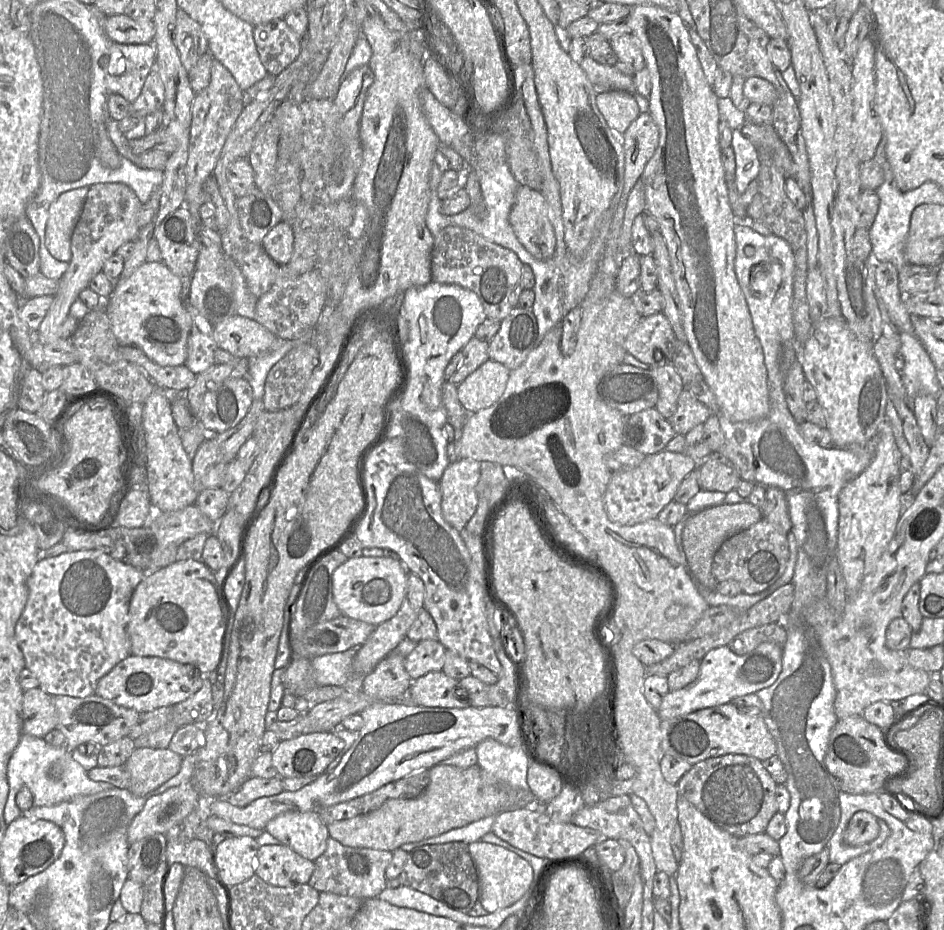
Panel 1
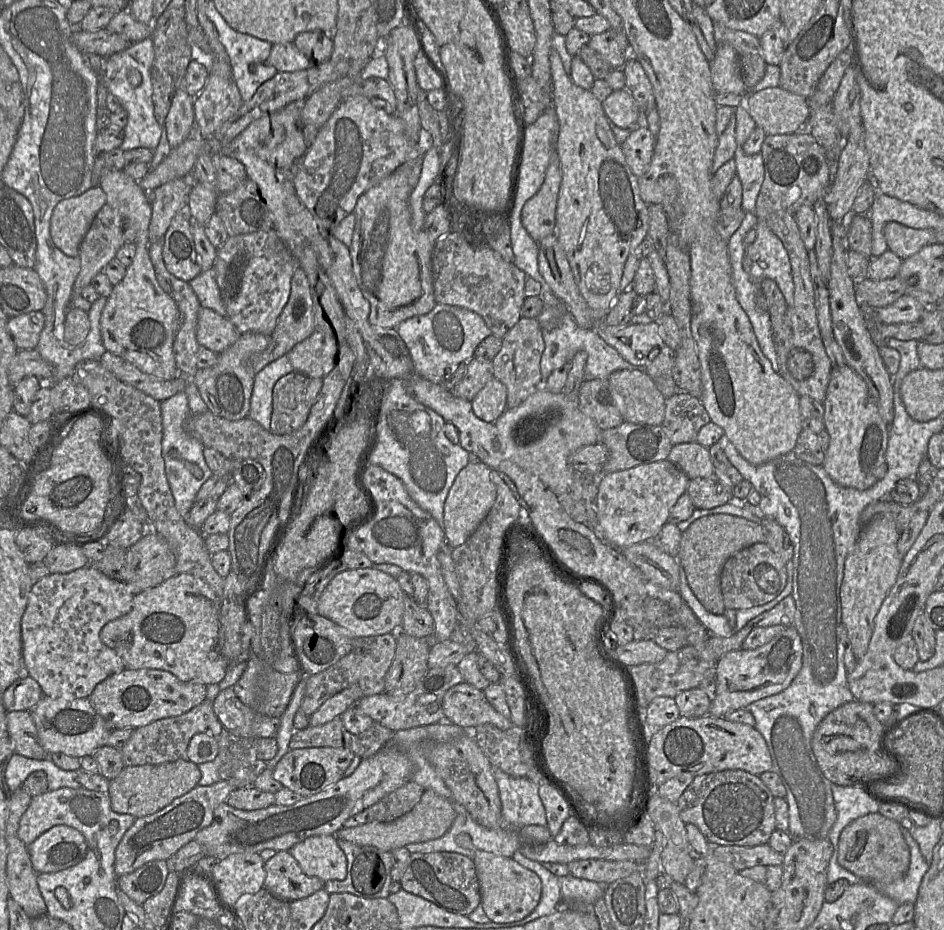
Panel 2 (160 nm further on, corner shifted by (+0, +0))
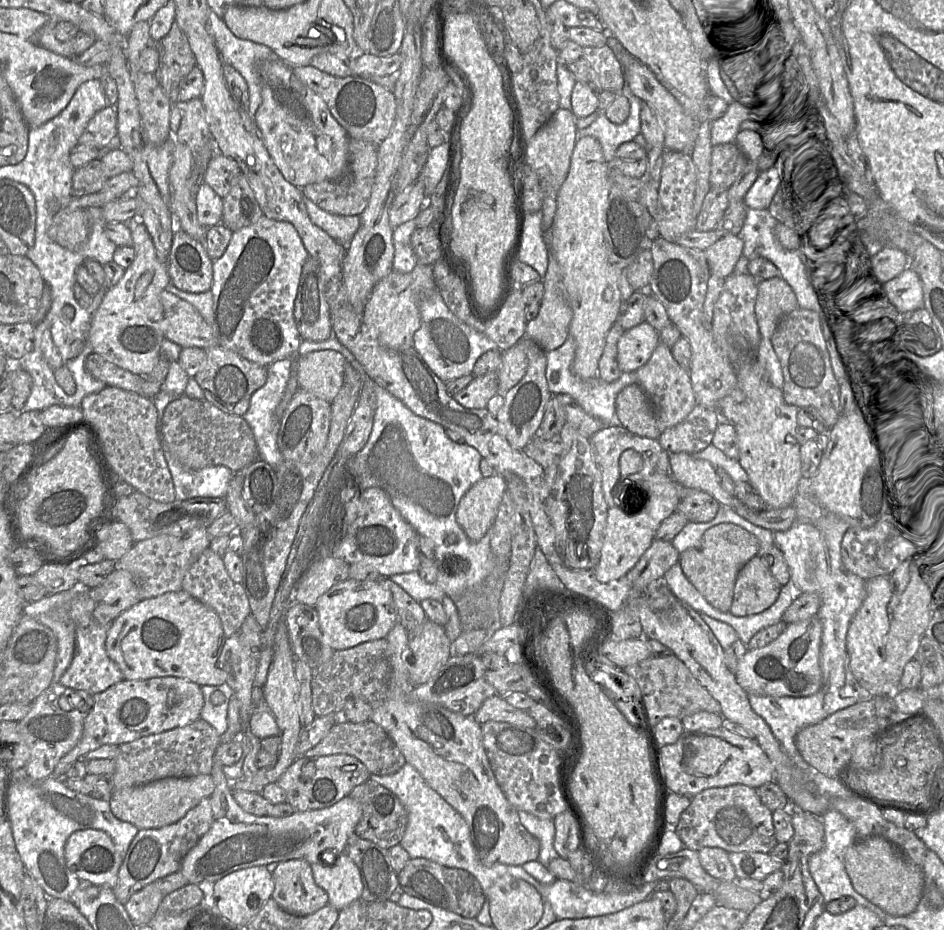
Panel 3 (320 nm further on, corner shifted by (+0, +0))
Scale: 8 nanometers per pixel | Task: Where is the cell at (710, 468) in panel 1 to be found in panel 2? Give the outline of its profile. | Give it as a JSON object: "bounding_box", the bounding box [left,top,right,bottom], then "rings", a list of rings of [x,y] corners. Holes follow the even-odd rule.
{"bounding_box":[686,474,733,509],"rings":[[[715,474],[707,478],[690,479],[686,492],[695,509],[712,509],[722,506],[733,496],[733,488],[721,482]]]}

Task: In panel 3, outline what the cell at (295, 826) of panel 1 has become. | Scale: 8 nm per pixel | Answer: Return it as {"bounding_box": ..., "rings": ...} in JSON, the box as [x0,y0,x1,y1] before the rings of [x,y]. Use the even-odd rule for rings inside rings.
{"bounding_box":[310,850,363,911],"rings":[[[330,850],[323,852],[321,862],[310,865],[315,882],[328,894],[329,904],[340,911],[361,898],[363,883],[358,867],[344,852],[336,856],[334,864],[324,864],[330,854]]]}

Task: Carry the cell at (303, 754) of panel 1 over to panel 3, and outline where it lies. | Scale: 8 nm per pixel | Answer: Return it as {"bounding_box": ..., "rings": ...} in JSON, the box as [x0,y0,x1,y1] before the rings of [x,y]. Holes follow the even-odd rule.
{"bounding_box":[276,754,371,811],"rings":[[[333,754],[320,757],[297,757],[276,781],[286,795],[294,811],[309,811],[328,808],[350,795],[353,789],[368,781],[371,773],[356,757],[348,754]]]}

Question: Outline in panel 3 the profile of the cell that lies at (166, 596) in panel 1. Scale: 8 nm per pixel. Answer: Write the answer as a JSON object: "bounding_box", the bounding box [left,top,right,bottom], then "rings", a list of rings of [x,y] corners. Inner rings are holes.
{"bounding_box":[105,589,226,686],"rings":[[[182,589],[141,600],[123,611],[111,624],[105,647],[124,679],[173,676],[200,686],[219,686],[226,683],[226,673],[217,663],[225,638],[217,613]]]}

